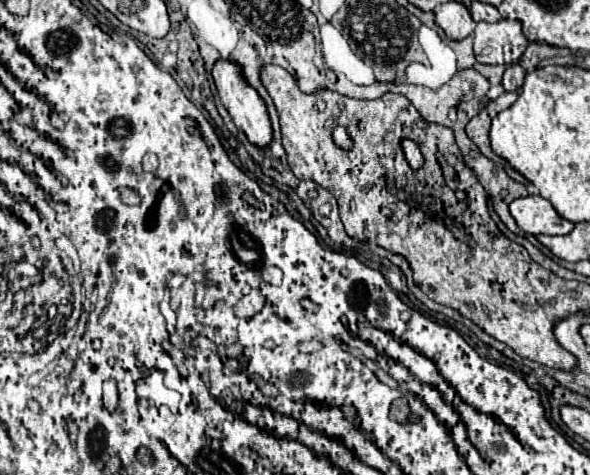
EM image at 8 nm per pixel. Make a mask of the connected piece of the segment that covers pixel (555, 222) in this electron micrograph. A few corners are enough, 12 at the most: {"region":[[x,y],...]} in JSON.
{"region":[[543,196],[509,204],[527,234],[569,234],[573,222],[561,218]]}

